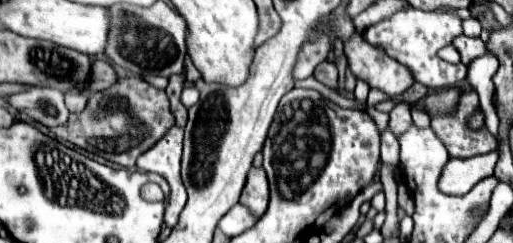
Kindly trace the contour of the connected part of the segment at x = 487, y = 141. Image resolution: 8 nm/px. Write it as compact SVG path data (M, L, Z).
M475 91L459 95L455 113L431 115L431 129L441 137L451 157L473 157L497 149L497 139L487 127L469 127L469 117L479 111L479 97Z

